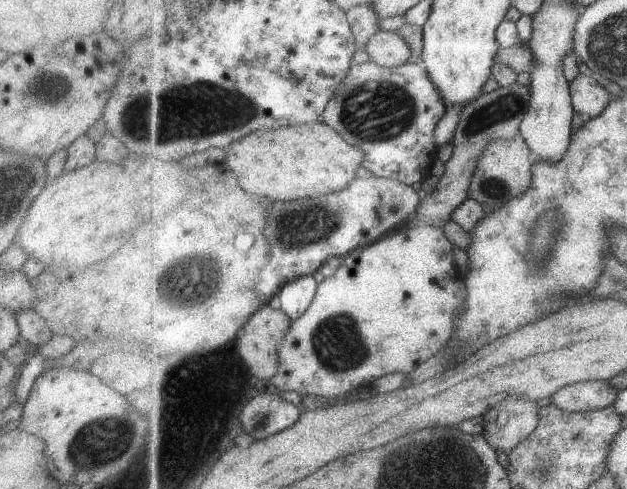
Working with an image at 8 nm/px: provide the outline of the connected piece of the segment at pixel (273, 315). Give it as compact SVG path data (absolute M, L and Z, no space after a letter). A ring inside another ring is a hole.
M268 304L259 307L252 317L247 321L245 332L239 334L237 348L241 352L241 358L251 368L251 372L263 383L270 380L279 372L279 348L285 340L292 318L284 310L271 308ZM243 344L243 346L241 346Z

